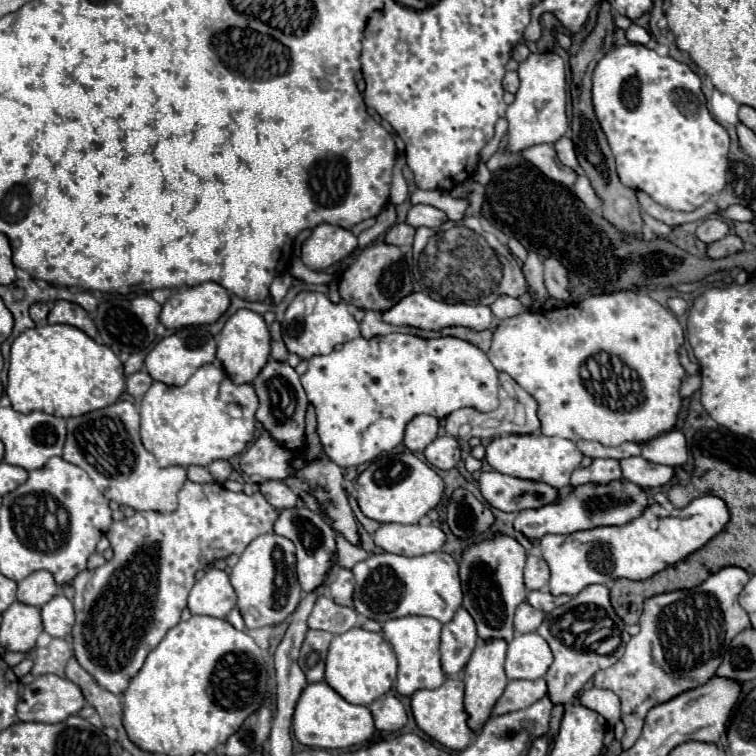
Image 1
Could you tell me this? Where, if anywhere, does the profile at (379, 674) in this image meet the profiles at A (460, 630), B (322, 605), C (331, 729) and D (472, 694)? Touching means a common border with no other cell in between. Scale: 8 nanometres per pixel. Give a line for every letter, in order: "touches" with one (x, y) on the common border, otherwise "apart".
A: apart
B: touches (346, 630)
C: touches (342, 696)
D: apart

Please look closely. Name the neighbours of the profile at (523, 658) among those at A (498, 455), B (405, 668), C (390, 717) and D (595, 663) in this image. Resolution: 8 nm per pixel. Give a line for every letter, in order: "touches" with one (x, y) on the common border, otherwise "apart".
A: apart
B: apart
C: apart
D: touches (550, 651)

